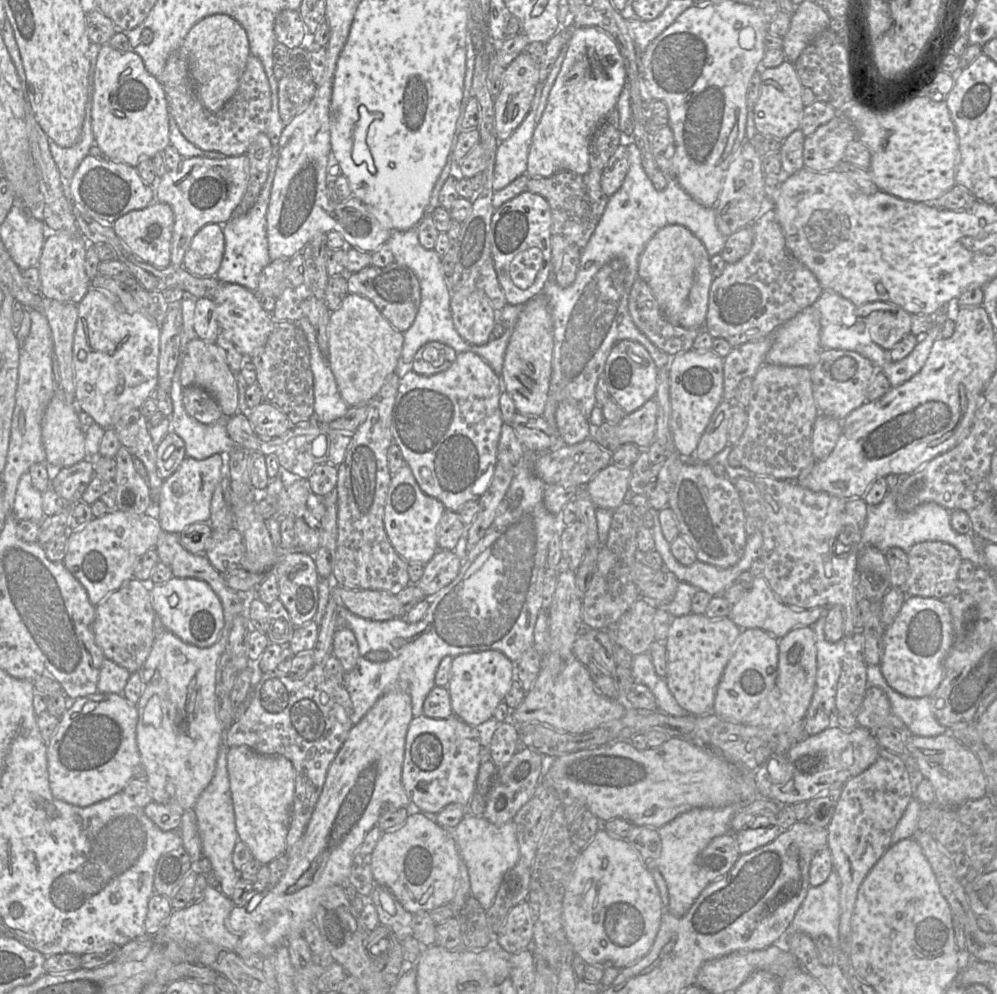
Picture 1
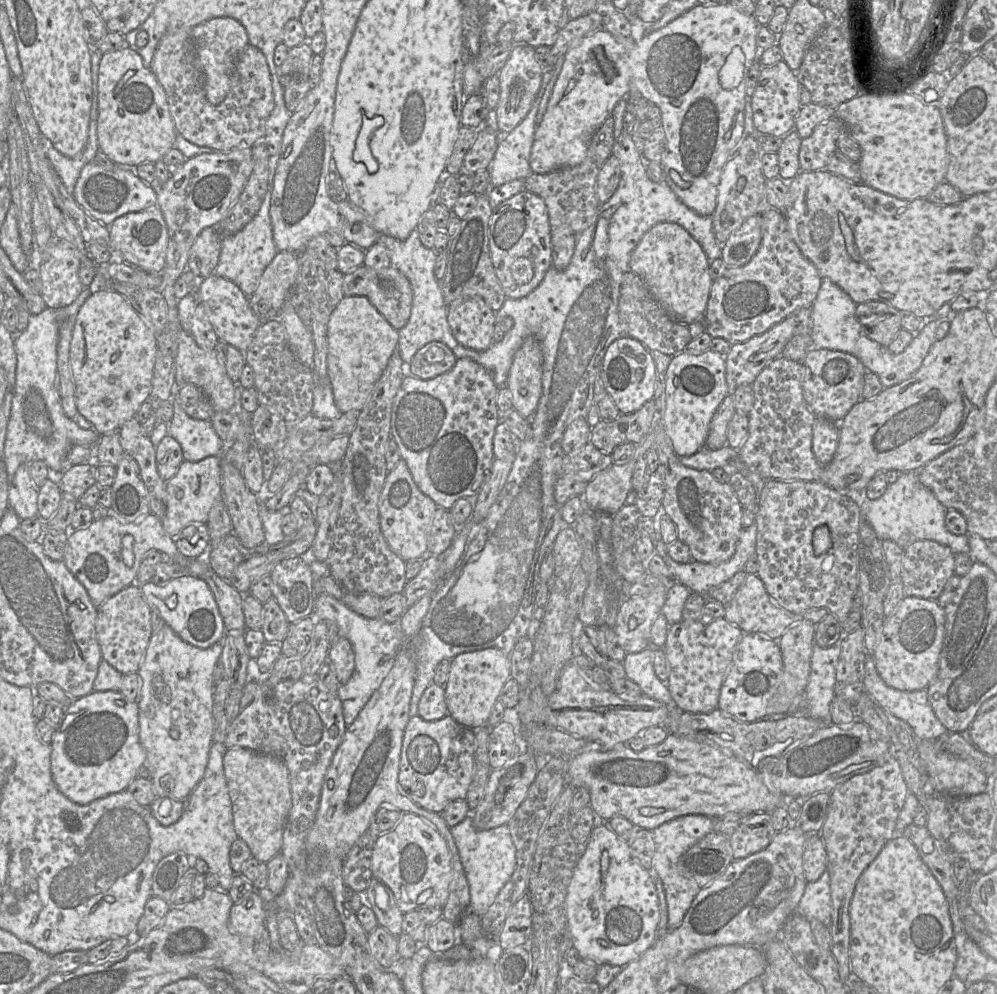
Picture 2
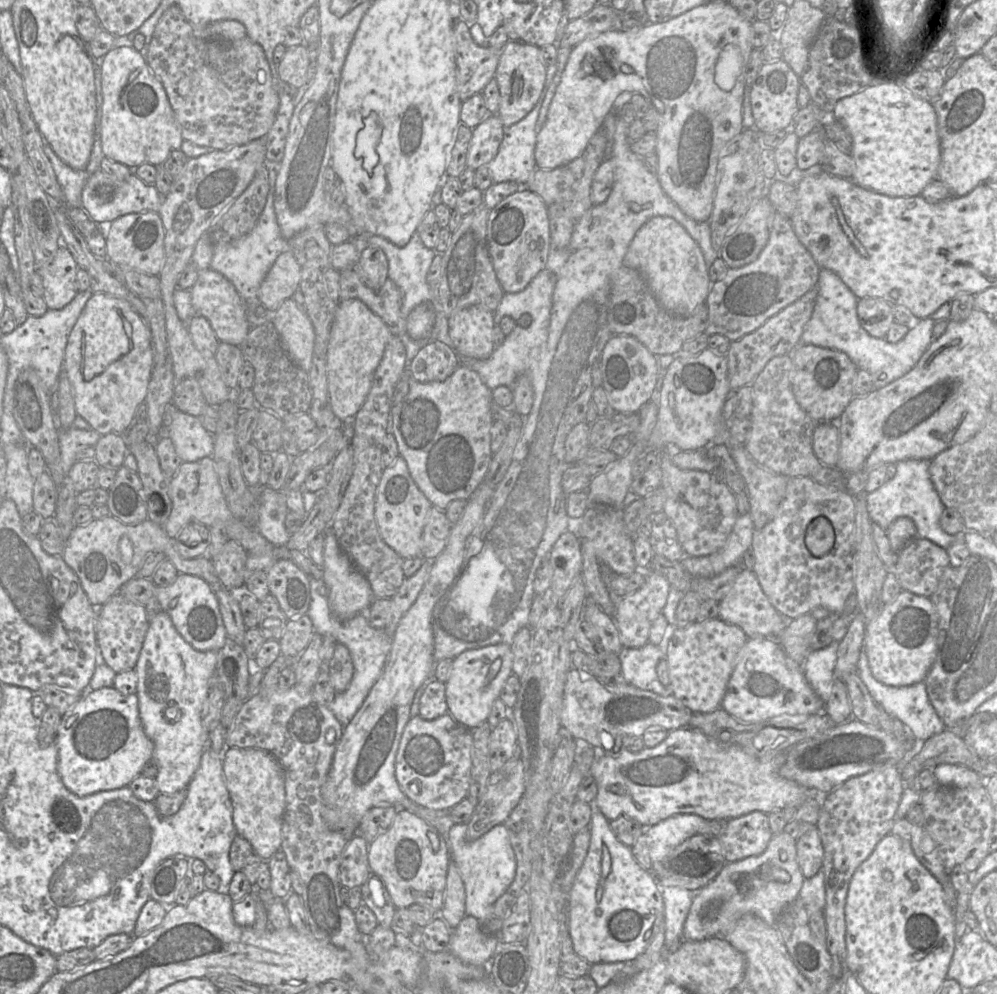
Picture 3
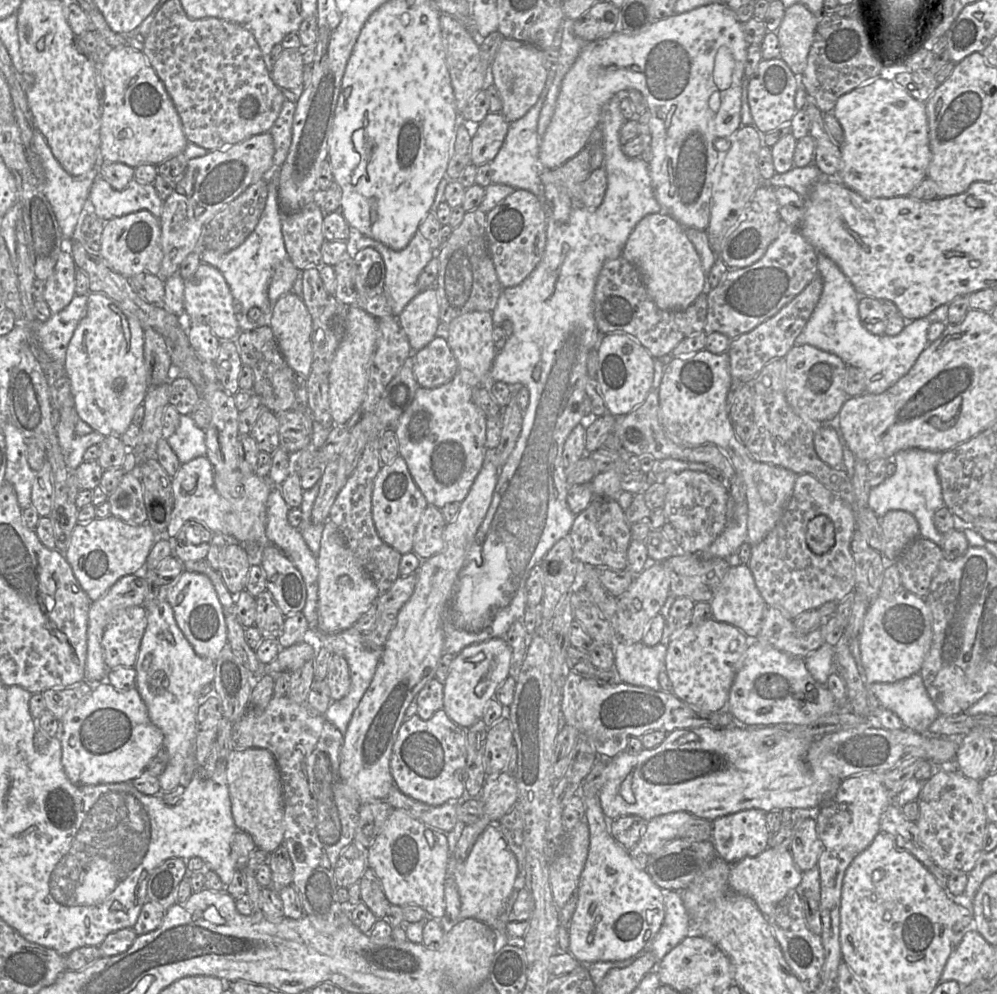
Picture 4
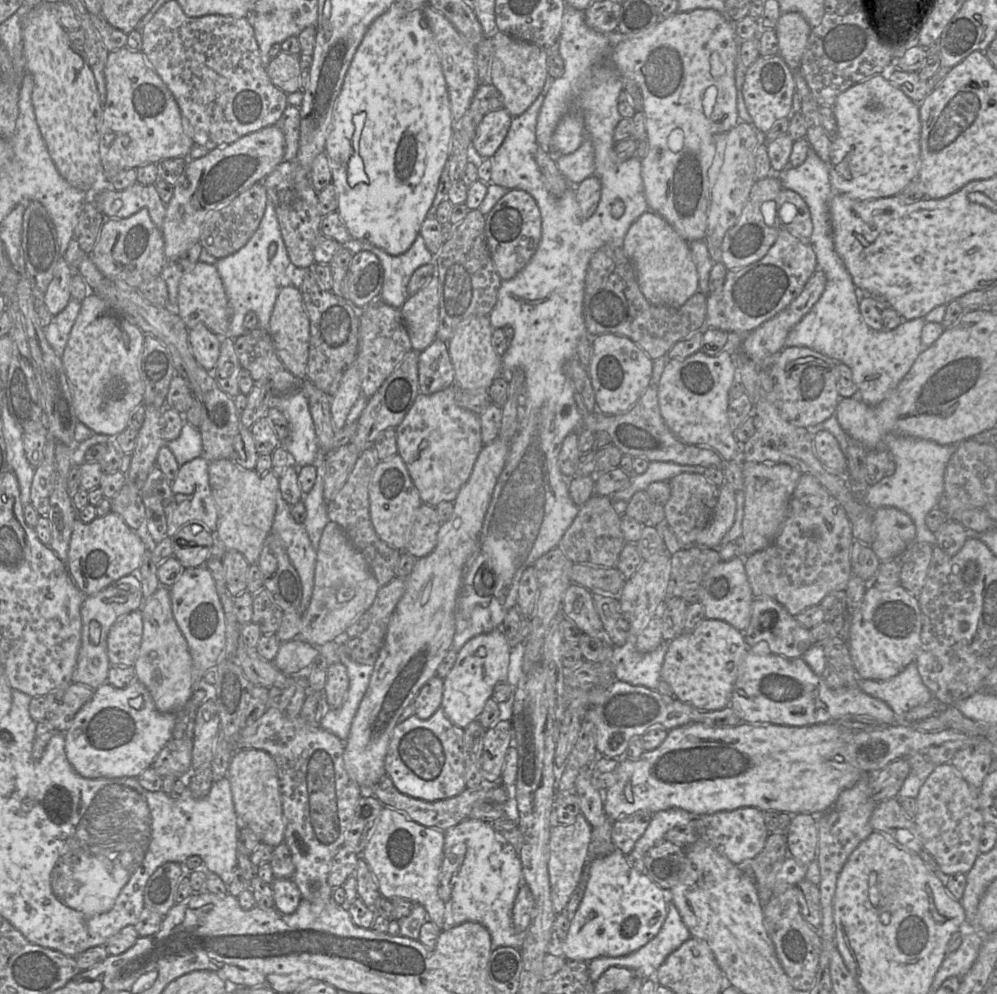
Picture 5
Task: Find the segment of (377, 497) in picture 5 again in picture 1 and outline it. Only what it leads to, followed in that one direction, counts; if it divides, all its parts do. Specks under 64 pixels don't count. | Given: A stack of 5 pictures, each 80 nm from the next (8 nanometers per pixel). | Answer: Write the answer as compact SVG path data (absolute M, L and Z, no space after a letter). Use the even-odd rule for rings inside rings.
M407 464L392 475L384 508L384 528L391 545L407 563L426 565L439 550L437 526L445 510L439 500L421 490Z

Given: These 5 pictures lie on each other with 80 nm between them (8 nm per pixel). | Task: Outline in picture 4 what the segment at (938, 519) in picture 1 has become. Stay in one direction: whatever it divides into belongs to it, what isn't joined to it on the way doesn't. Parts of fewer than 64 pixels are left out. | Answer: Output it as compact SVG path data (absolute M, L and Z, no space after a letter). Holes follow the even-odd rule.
M909 448L898 451L893 456L893 462L896 471L892 476L887 476L885 480L878 486L871 488L868 496L868 507L881 518L890 510L901 510L912 514L919 525L919 537L923 537L933 541L939 547L943 543L943 534L940 533L933 521L934 514L937 510L945 506L942 496L941 484L936 473L936 466L941 457L942 452L922 450L919 448Z

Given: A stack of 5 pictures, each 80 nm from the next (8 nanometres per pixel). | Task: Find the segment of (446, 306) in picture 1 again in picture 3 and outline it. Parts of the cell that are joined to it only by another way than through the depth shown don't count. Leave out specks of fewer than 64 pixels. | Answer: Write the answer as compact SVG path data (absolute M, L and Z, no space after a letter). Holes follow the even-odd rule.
M415 232L410 241L404 247L398 247L389 240L377 235L365 235L365 237L354 237L353 240L360 244L360 253L363 249L369 246L379 247L388 259L388 278L391 279L401 290L402 305L400 311L400 318L395 327L390 328L393 335L397 335L402 341L406 349L406 361L409 364L417 355L419 350L428 343L438 340L443 342L454 350L454 343L449 335L449 318L444 314L441 304L438 301L438 290L434 290L427 282L427 274L432 261L437 254L433 249L427 248L419 234ZM429 302L433 305L435 310L435 324L431 335L426 340L413 340L406 331L406 320L410 312L419 304Z

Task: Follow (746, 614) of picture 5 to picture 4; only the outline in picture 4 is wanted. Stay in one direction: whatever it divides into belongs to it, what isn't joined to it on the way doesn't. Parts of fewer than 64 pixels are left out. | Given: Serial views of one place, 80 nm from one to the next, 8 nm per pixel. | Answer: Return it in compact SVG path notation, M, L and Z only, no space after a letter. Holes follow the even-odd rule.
M744 563L729 568L710 605L715 620L737 627L751 640L755 640L758 636L768 608L756 586L750 568Z

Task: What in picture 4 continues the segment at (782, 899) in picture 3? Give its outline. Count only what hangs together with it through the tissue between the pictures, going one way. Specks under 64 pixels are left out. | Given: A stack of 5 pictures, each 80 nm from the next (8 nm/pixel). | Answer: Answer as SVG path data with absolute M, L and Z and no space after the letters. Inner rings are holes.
M767 847L755 857L744 857L737 863L730 863L728 884L732 891L752 898L766 917L770 916L777 904L795 890L802 880L800 871L792 858L790 850L784 847Z

